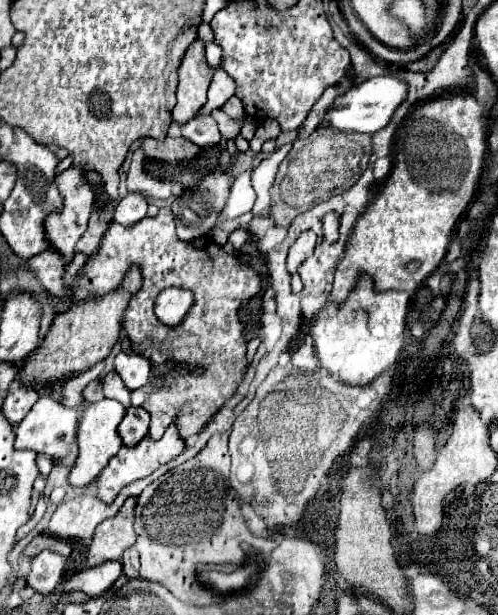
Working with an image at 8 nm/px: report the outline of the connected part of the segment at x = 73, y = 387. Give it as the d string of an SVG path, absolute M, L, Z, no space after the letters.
M99 362L99 364L95 364L93 368L81 372L77 378L71 378L71 382L69 382L69 384L65 386L65 390L63 390L63 400L65 400L65 404L67 404L67 406L79 404L79 402L83 400L83 396L81 396L83 388L85 388L91 380L97 380L103 368L105 368L105 362Z

